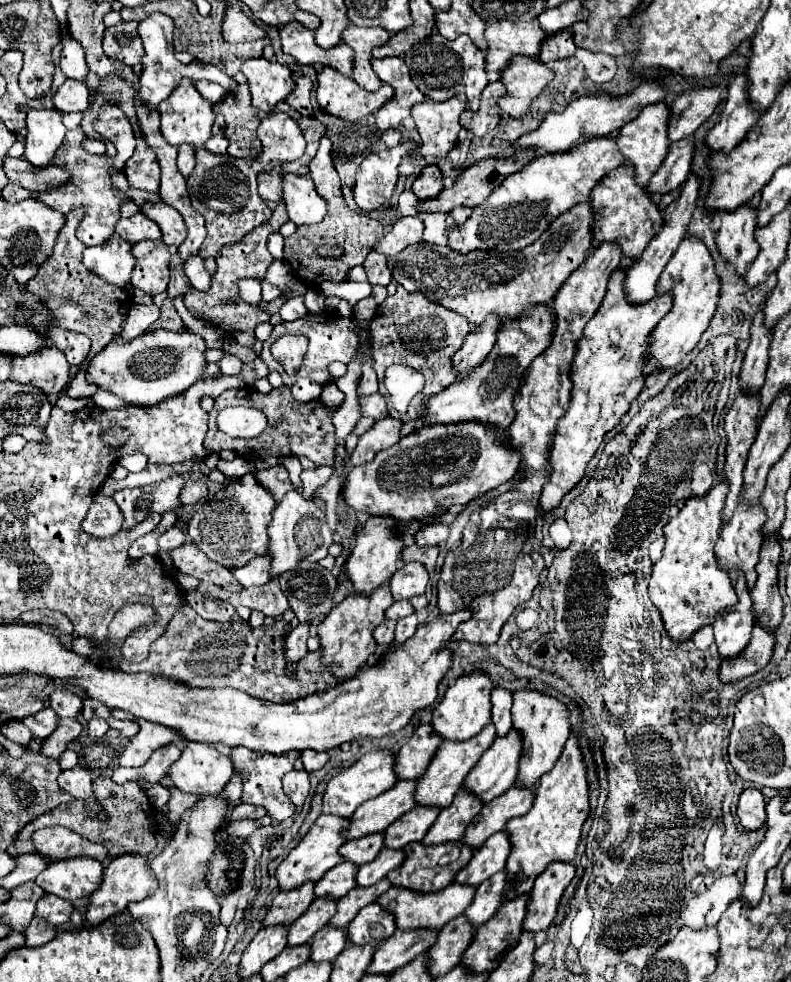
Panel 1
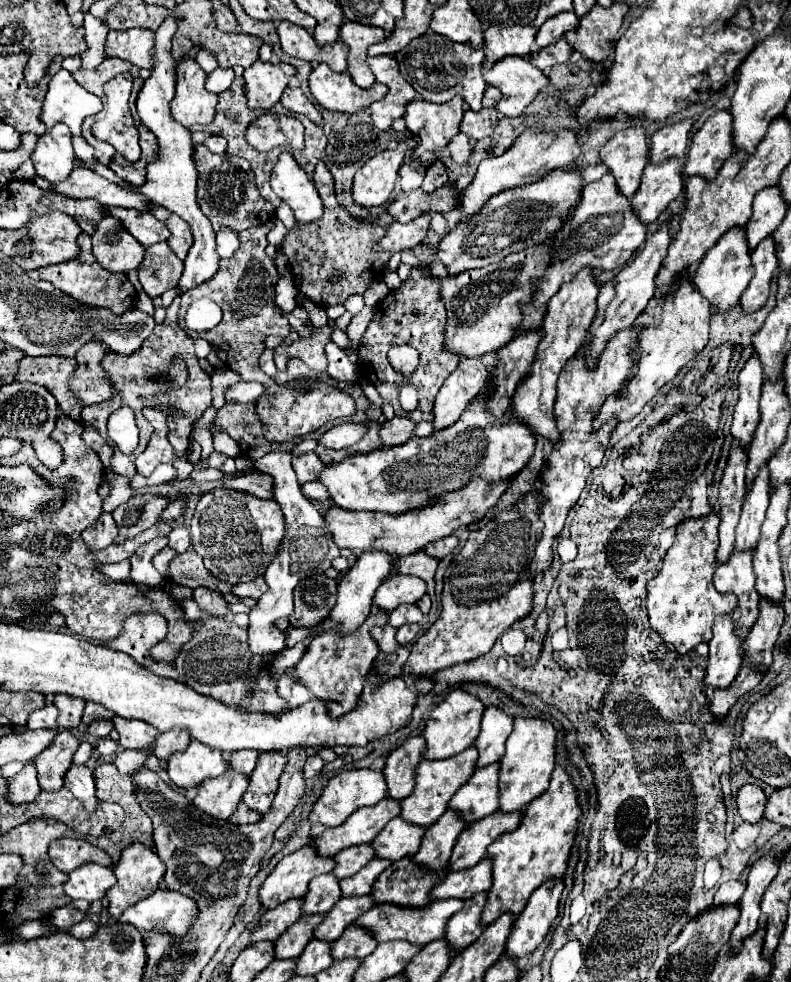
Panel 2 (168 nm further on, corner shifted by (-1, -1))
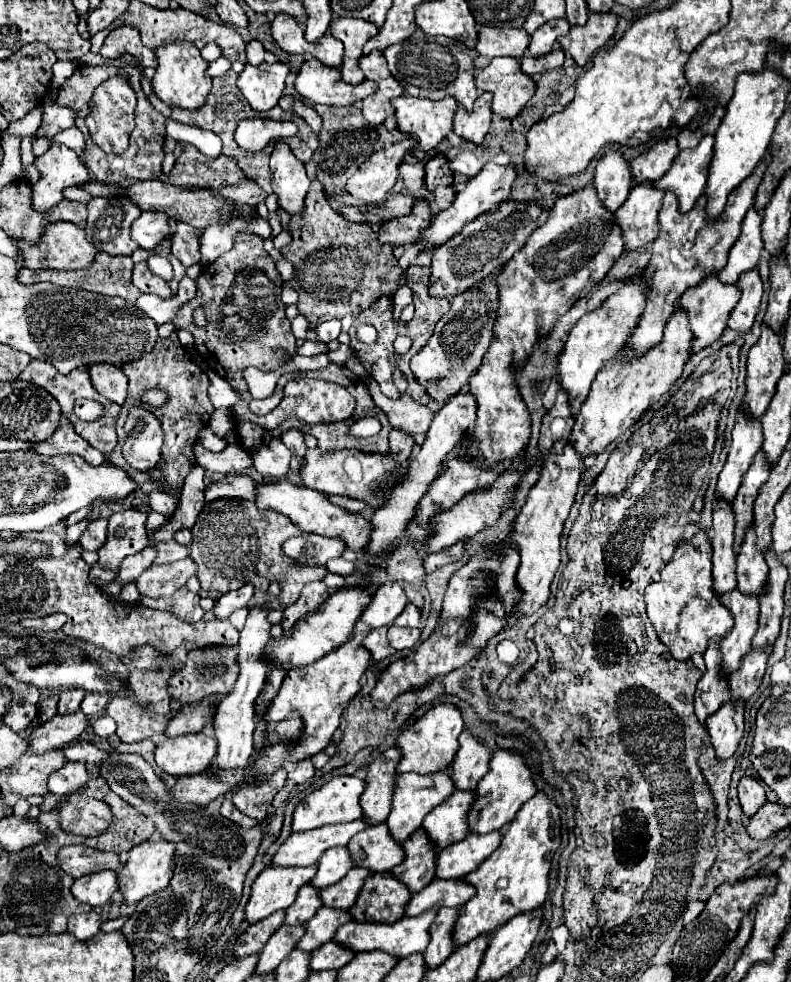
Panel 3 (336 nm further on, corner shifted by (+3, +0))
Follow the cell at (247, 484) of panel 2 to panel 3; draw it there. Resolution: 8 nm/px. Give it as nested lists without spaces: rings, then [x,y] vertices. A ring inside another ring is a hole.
[[[226,475],[224,479],[210,483],[206,489],[206,503],[216,499],[248,499],[254,501],[256,497],[256,481],[246,475]]]

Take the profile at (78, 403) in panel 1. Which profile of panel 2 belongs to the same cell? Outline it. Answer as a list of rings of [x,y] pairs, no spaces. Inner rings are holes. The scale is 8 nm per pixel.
[[[86,342],[76,354],[76,370],[70,374],[70,392],[82,402],[82,406],[98,404],[112,398],[112,386],[104,376],[100,360],[106,356],[106,348],[100,342]]]

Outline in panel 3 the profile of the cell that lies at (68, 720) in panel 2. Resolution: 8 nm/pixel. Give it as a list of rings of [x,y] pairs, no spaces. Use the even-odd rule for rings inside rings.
[[[64,689],[60,693],[60,701],[58,701],[58,713],[66,715],[66,713],[76,713],[80,709],[80,703],[84,699],[86,691],[84,689]]]

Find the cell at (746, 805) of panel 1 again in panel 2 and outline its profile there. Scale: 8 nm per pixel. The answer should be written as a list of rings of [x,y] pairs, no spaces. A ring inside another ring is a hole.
[[[746,784],[740,788],[738,798],[738,812],[742,820],[750,824],[758,824],[764,818],[764,808],[766,808],[766,794],[758,784]]]

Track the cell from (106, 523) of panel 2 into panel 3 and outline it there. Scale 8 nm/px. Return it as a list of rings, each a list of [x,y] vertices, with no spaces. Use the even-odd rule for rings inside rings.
[[[106,519],[90,521],[86,531],[80,537],[80,545],[88,551],[98,551],[104,545],[104,539],[106,539],[106,525],[108,525]]]

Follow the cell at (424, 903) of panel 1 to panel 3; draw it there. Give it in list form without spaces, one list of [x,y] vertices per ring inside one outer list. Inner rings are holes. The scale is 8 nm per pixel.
[[[436,909],[426,911],[424,915],[418,917],[402,917],[396,923],[388,925],[388,923],[356,923],[350,921],[344,927],[340,927],[340,931],[336,931],[336,935],[332,937],[334,943],[354,951],[354,953],[362,953],[362,951],[386,951],[390,955],[396,955],[398,959],[408,957],[412,953],[422,953],[424,947],[428,947],[428,929],[432,925],[436,917]]]

